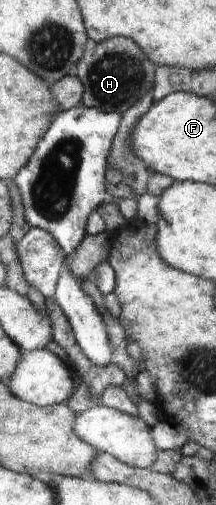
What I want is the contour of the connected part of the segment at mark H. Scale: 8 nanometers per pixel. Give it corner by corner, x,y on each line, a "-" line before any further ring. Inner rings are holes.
108,38
90,46
78,64
76,76
84,87
82,104
104,112
124,113
155,86
157,65
130,38

